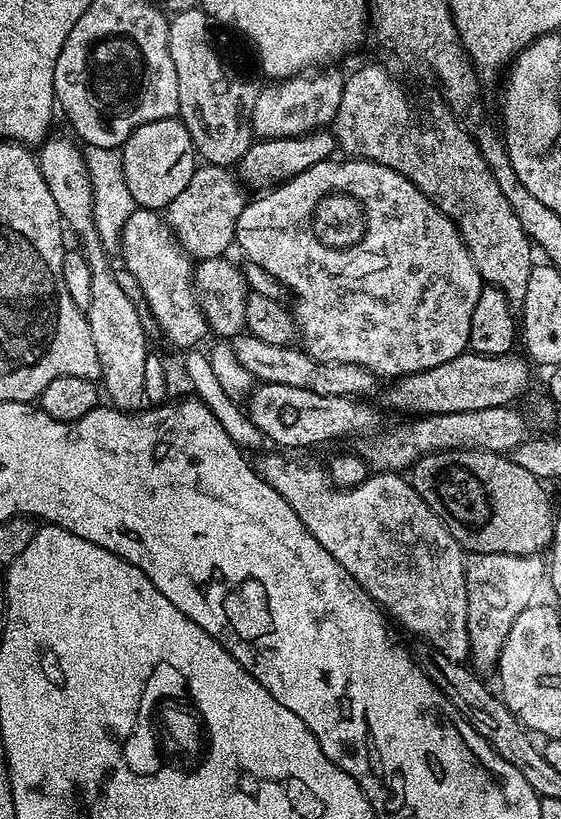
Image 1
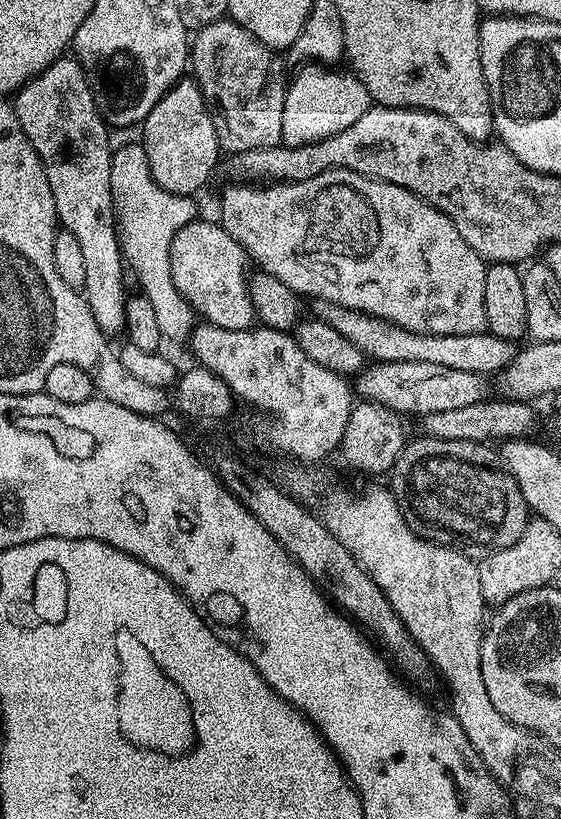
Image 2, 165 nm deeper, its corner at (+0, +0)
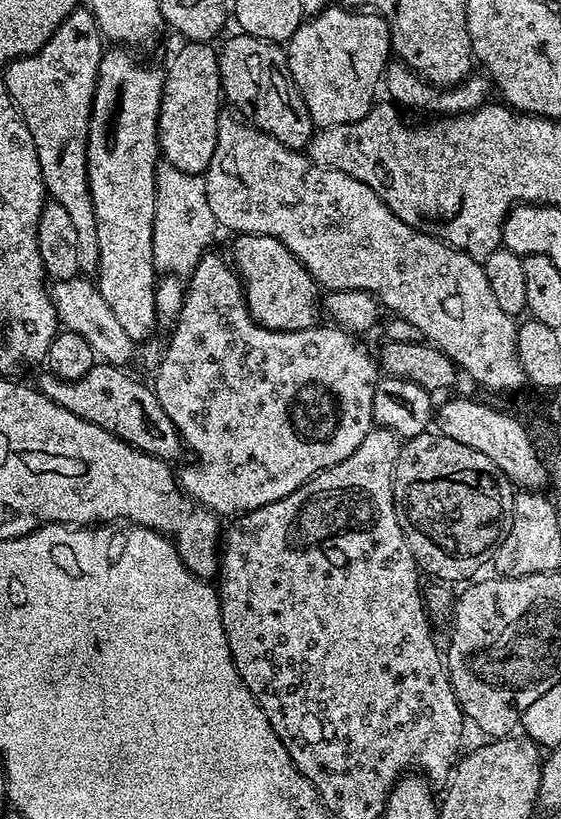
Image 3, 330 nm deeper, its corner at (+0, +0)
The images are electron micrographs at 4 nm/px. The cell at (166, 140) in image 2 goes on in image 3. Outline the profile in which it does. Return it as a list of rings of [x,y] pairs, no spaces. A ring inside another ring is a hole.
[[[184,42],[181,45],[164,72],[164,89],[158,114],[160,154],[163,160],[170,162],[170,166],[178,166],[178,170],[186,170],[186,174],[198,176],[210,166],[210,158],[214,158],[214,146],[218,142],[218,122],[222,115],[220,57],[217,49],[208,42]]]

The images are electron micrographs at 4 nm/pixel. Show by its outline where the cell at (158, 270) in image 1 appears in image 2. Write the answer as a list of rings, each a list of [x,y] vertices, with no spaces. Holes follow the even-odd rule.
[[[203,218],[191,220],[174,238],[170,246],[170,274],[174,278],[174,286],[178,294],[192,307],[197,317],[203,318],[207,323],[225,328],[231,332],[247,332],[253,327],[256,312],[252,309],[252,299],[248,293],[250,279],[250,261],[243,246],[221,226],[219,222],[212,224]]]

